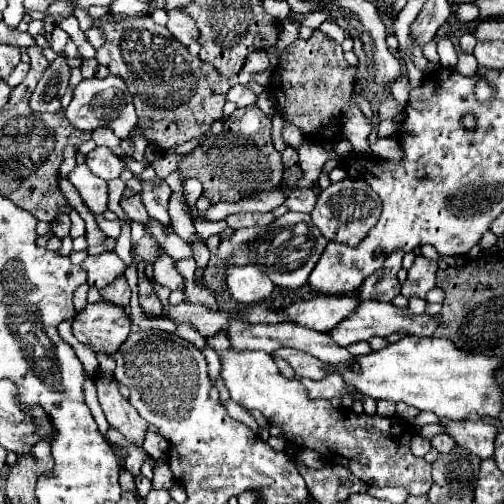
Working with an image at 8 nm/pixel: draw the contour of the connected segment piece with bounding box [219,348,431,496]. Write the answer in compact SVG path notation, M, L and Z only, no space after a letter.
M227 348L221 352L219 360L221 378L231 398L247 410L259 410L271 426L279 426L285 432L287 440L301 448L317 450L321 456L329 458L331 464L349 468L369 486L403 486L411 492L411 496L429 492L431 464L411 454L409 442L413 438L413 430L409 426L399 420L393 424L391 418L381 416L357 416L353 410L333 408L329 400L309 398L301 380L285 378L267 352L235 352L233 348Z

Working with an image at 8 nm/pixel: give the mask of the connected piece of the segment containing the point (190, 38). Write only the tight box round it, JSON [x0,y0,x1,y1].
[167,10,199,46]

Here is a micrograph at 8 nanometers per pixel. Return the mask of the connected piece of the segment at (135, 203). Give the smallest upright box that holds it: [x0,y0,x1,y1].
[121,196,151,226]

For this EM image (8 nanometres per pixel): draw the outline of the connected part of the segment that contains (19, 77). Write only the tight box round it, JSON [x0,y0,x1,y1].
[7,62,29,88]

